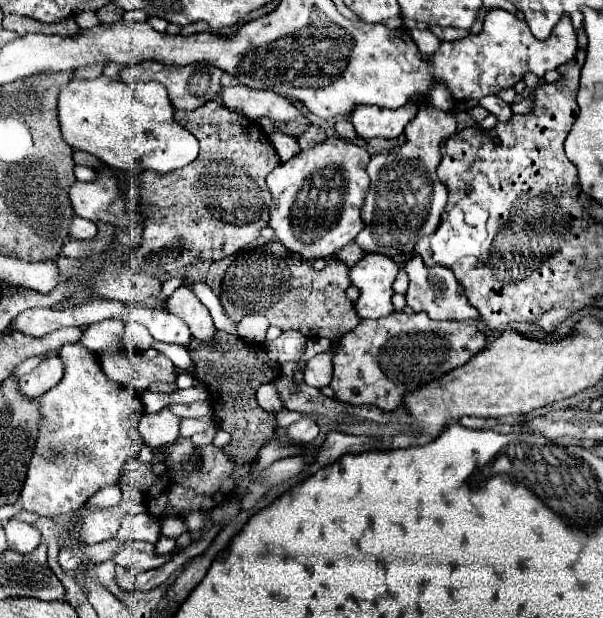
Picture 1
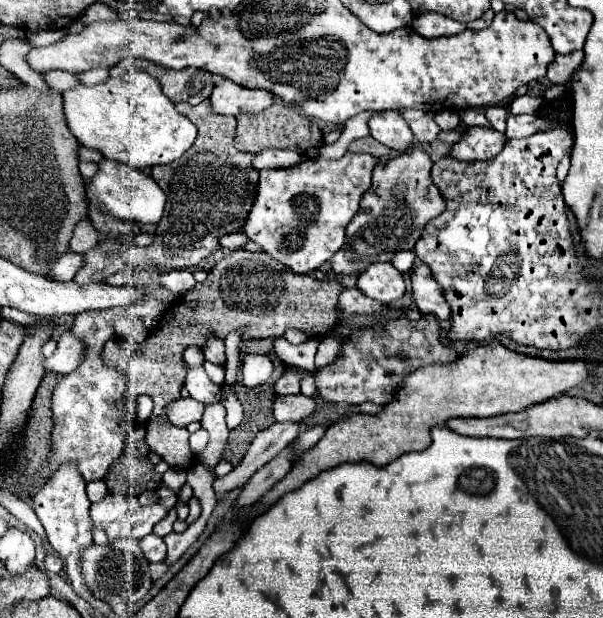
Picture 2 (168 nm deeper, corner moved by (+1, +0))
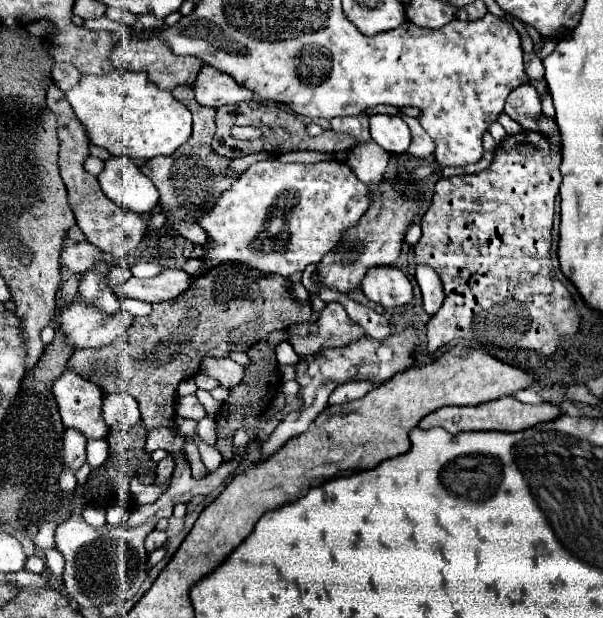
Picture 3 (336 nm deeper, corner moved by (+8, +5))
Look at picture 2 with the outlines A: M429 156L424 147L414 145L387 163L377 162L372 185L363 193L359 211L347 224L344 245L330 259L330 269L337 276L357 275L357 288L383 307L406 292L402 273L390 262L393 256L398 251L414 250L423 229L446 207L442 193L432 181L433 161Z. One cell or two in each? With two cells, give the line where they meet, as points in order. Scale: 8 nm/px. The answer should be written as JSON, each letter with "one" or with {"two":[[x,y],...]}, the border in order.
{"A":{"two":[[389,262],[381,260],[371,262],[358,276]]}}

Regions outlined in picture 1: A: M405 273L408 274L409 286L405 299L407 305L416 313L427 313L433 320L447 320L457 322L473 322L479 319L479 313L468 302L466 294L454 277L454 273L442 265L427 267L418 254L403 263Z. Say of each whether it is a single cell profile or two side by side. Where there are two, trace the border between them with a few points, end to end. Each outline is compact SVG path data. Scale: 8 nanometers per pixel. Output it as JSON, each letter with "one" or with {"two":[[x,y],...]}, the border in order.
{"A":"one"}

